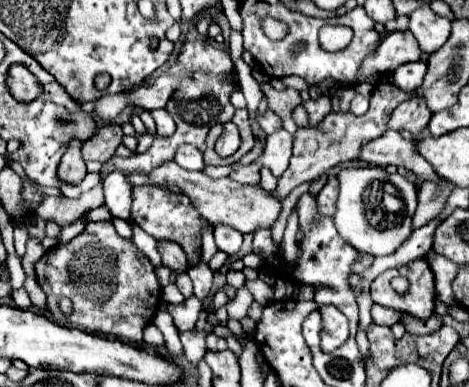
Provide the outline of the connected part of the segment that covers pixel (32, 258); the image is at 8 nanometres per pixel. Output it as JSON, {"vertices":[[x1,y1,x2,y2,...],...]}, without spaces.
{"vertices":[[28,238,28,242,26,242,26,276,34,276,36,274,34,272,34,264,36,264,36,260,42,258,44,252,46,250,42,246,42,240]]}

